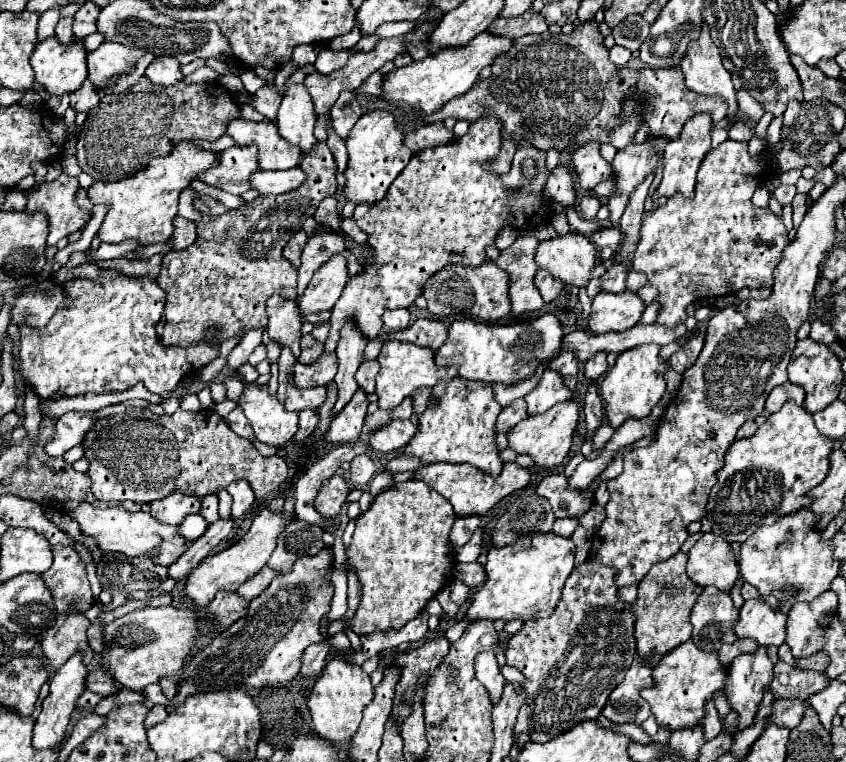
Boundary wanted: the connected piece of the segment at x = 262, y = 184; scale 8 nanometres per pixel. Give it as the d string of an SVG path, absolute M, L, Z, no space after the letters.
M293 167L291 171L257 171L251 177L253 189L257 189L261 195L281 195L303 185L303 181L305 175L299 167Z

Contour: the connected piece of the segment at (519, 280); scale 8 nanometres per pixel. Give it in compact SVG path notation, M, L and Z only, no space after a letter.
M523 233L509 249L501 251L501 257L495 261L501 269L509 271L511 275L509 293L513 303L513 315L537 311L545 305L539 289L533 283L533 277L539 269L535 263L537 245L539 239L533 233Z

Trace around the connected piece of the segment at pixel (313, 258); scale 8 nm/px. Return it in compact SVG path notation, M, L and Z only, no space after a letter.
M317 225L315 233L309 237L307 245L303 249L301 255L301 267L299 267L299 295L303 295L307 283L311 281L313 273L335 253L345 249L345 241L343 237L335 231L329 229L327 225Z

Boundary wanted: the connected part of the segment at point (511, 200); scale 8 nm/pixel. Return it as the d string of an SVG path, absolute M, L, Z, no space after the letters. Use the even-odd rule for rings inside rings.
M477 119L463 137L415 153L379 203L361 203L355 207L353 219L369 237L365 245L371 249L371 257L365 259L361 273L349 277L341 299L331 311L331 333L325 341L325 351L335 351L339 329L347 317L355 319L363 335L375 339L381 333L383 311L387 307L399 309L413 305L423 293L427 279L445 265L453 265L451 255L463 257L459 265L479 267L487 259L487 247L495 245L503 227L533 231L551 219L551 205L543 197L549 177L545 151L519 141L509 175L499 177L485 171L483 163L499 153L501 143L503 127L499 119ZM525 157L537 161L539 173L533 181L527 181L521 173L521 161Z

